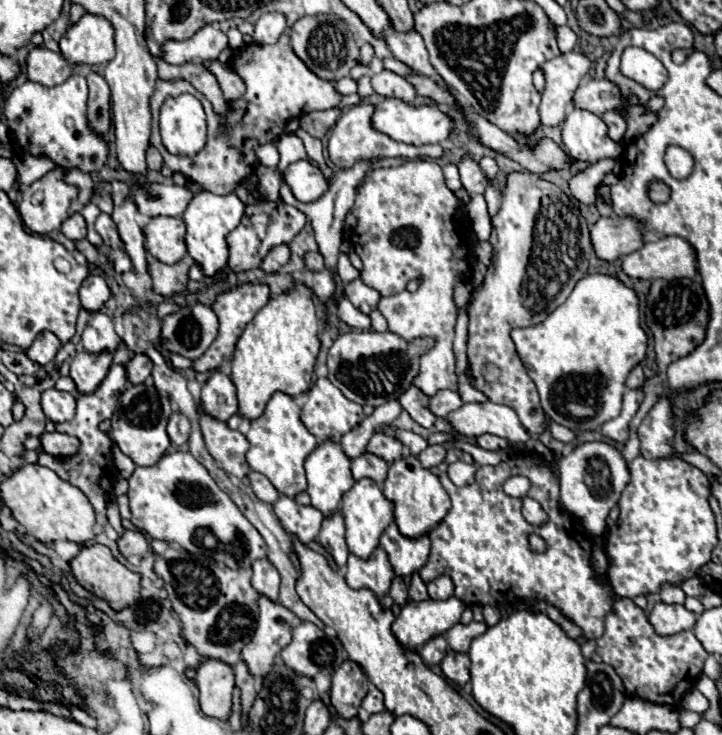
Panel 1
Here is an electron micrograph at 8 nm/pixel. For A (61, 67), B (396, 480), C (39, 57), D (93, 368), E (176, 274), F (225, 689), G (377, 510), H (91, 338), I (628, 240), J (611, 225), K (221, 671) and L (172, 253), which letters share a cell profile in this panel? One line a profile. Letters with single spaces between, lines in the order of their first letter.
A C
B
D
E
F K
G
H
I J
L

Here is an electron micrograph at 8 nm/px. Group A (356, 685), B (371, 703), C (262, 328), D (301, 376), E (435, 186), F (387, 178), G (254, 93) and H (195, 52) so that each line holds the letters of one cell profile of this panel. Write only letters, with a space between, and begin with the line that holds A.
A
B
C D
E F
G
H

